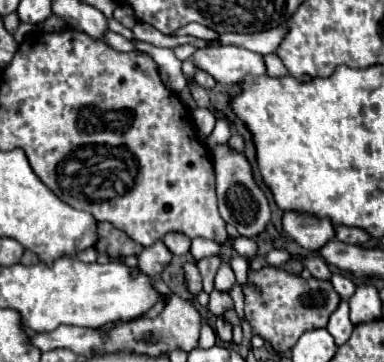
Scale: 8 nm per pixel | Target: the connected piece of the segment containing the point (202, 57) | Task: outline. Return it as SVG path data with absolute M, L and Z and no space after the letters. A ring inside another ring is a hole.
M206 47L194 55L196 67L210 73L222 85L236 85L246 75L266 75L264 57L240 47Z

